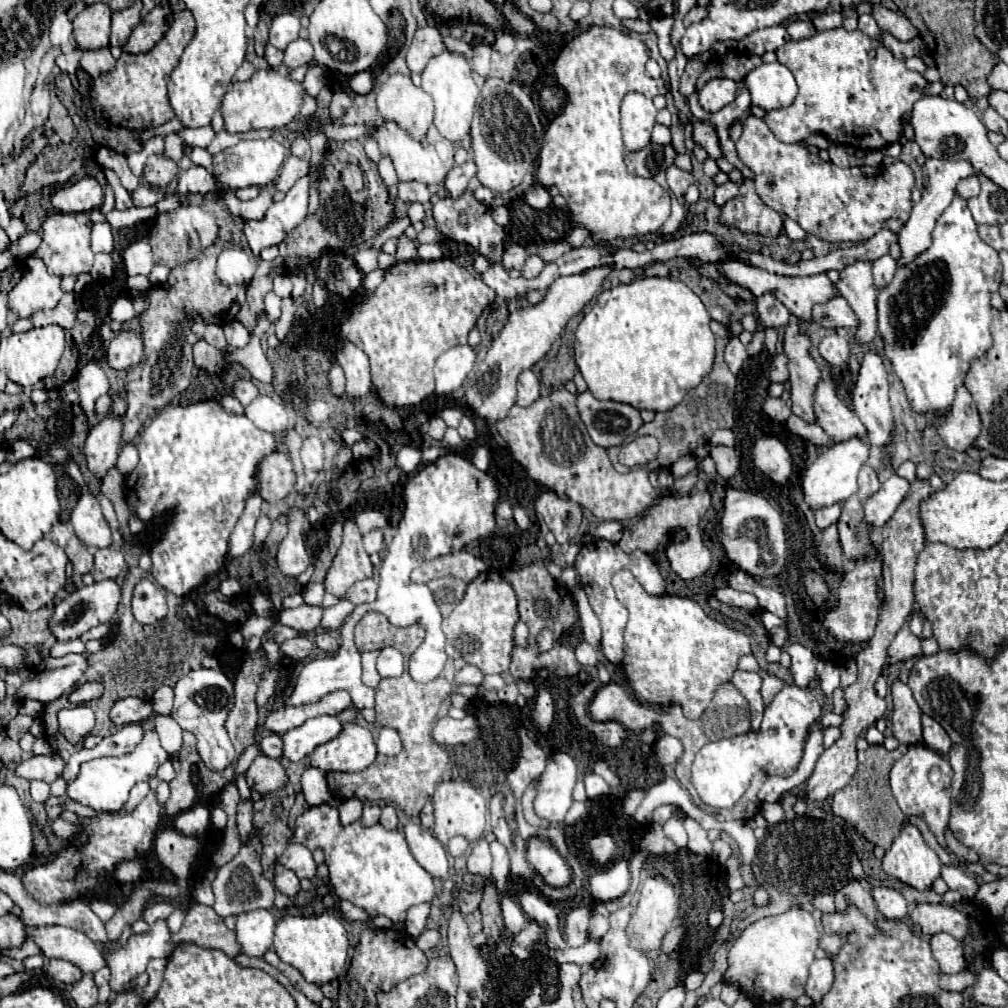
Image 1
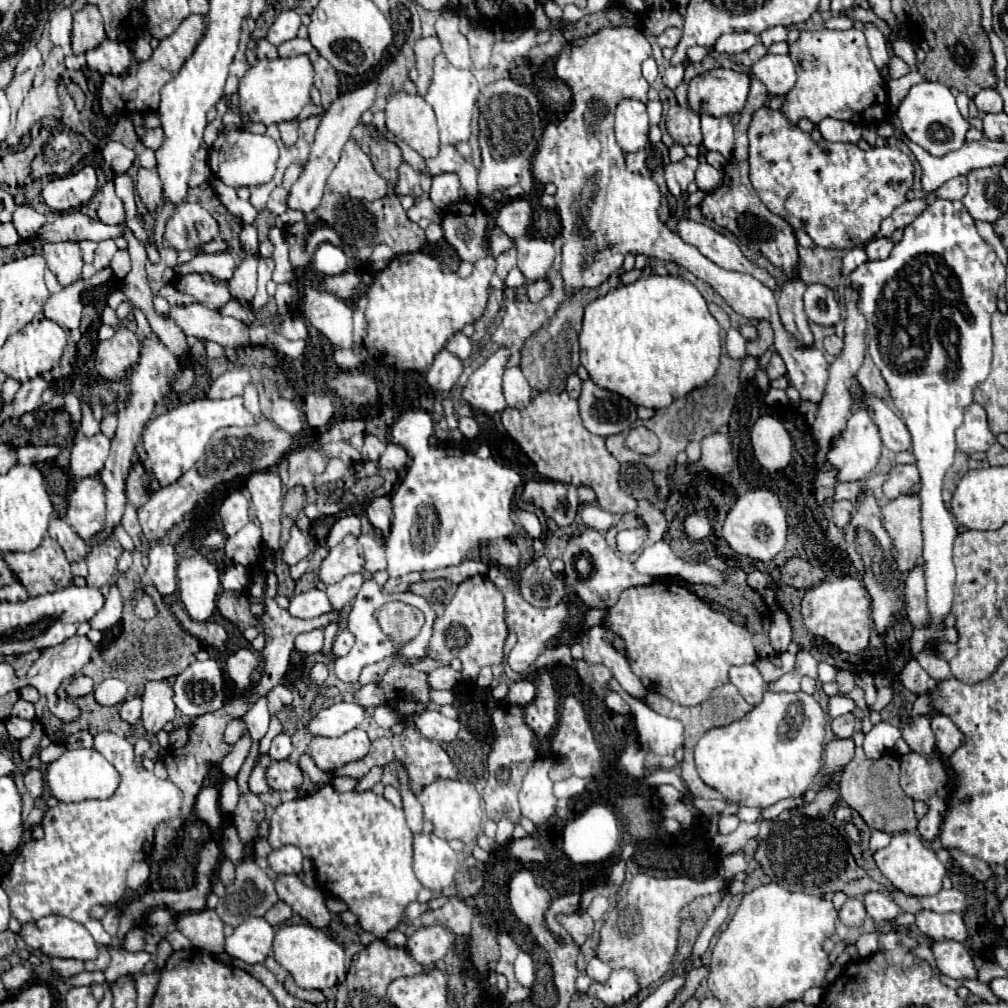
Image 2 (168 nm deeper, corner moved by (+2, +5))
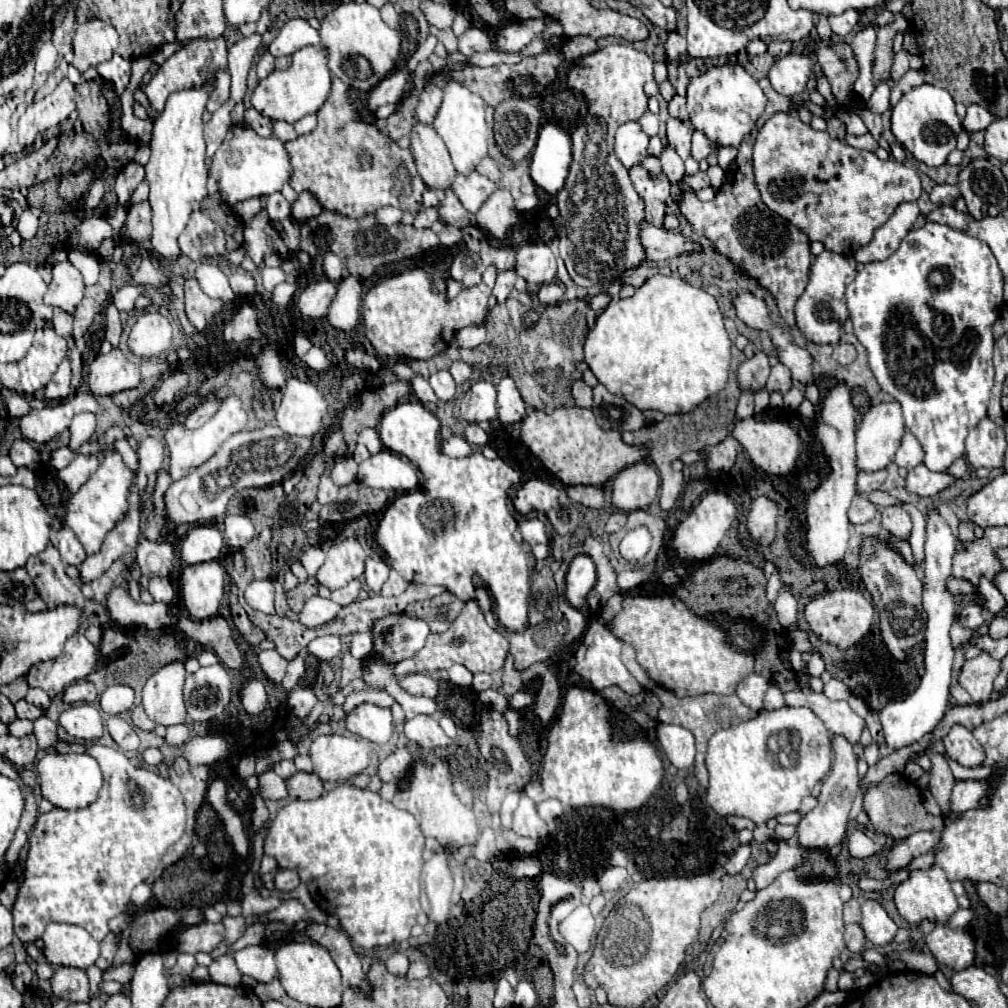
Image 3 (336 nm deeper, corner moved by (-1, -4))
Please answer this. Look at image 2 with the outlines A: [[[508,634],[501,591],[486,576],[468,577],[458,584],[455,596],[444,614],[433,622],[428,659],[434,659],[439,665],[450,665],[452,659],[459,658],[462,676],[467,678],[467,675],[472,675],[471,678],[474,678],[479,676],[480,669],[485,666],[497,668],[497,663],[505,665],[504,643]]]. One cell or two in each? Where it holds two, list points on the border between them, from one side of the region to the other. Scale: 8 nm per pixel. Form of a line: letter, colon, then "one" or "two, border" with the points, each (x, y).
A: one

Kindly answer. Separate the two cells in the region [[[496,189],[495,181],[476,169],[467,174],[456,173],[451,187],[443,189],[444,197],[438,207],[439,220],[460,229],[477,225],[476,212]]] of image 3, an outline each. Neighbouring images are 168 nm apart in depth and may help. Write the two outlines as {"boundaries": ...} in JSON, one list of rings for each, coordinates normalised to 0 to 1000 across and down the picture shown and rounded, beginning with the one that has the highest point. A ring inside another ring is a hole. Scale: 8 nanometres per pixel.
{"boundaries":[[[[470,168],[467,172],[452,172],[449,176],[447,188],[456,198],[461,209],[472,212],[476,203],[493,188],[491,180],[486,179]]],[[[447,186],[439,188],[440,195],[436,201],[436,218],[440,223],[459,227],[461,224],[473,223],[471,212],[461,209],[456,198]]]]}

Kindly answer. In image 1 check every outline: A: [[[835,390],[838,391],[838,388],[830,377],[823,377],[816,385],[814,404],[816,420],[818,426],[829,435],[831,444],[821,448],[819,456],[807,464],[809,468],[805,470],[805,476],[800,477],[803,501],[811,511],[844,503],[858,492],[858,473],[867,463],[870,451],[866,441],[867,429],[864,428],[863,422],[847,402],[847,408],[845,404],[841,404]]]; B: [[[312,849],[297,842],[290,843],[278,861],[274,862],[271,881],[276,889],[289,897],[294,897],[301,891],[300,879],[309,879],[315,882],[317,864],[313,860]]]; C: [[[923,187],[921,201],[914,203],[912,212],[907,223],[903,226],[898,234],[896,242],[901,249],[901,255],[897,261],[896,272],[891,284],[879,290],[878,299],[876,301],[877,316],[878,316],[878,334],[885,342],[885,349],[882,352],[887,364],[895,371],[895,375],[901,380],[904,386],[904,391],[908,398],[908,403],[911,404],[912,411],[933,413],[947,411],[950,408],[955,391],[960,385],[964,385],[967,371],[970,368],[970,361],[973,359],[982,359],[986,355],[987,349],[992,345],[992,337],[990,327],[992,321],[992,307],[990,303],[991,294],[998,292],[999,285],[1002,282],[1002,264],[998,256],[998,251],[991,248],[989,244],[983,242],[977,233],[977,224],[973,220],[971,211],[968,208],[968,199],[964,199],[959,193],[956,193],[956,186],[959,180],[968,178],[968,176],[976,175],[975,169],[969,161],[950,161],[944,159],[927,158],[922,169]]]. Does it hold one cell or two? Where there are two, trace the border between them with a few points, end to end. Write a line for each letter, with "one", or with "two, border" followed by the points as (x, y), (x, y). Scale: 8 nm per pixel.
A: two, border (865, 441), (857, 436), (852, 436), (849, 439), (831, 444)
B: two, border (278, 862), (288, 867), (299, 879)
C: two, border (956, 193), (935, 221), (931, 232), (930, 245), (909, 263), (898, 267)

